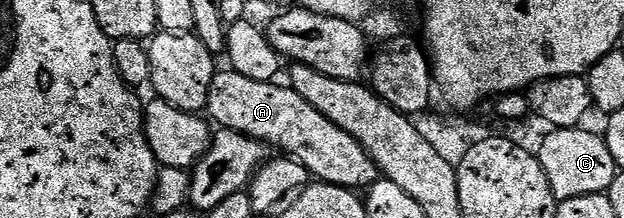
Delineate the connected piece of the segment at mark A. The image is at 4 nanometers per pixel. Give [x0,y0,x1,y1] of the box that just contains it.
[206,70,378,190]

